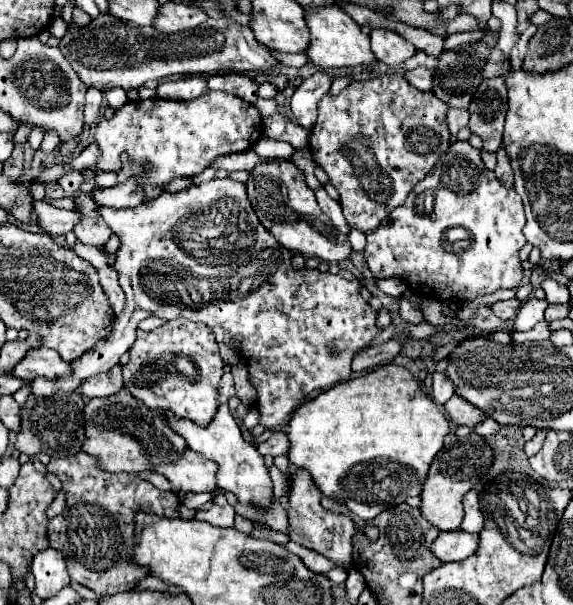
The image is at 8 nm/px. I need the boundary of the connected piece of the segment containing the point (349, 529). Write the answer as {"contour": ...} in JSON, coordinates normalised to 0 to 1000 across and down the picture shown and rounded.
{"contour":[[[513,775],[506,782],[506,808],[503,808],[503,888],[506,894],[517,894],[538,907],[548,907],[562,914],[565,921],[579,924],[590,937],[611,937],[614,924],[614,884],[628,878],[628,871],[597,848],[583,848],[576,841],[565,841],[558,831],[562,818],[558,808],[545,798],[545,785],[538,779]]]}

